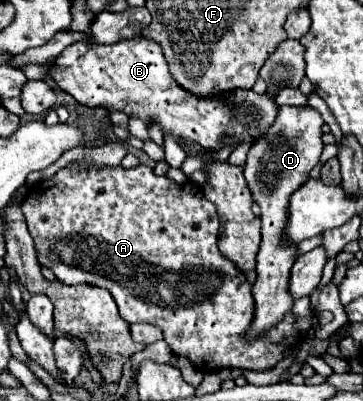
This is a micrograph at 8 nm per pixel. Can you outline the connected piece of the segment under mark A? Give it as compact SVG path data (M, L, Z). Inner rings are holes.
M71 163L67 165L65 169L57 171L53 179L47 179L47 181L41 181L39 183L39 193L33 191L25 197L23 201L23 215L27 219L27 227L29 227L29 233L35 241L35 251L37 251L37 261L41 267L47 267L55 273L55 277L65 283L65 285L79 285L79 283L87 283L87 285L95 285L95 287L105 287L117 307L119 307L119 313L121 317L127 321L127 323L153 323L157 327L163 329L163 335L165 335L165 341L167 345L171 347L171 351L177 355L177 357L187 357L193 367L197 369L203 369L203 371L215 371L215 369L255 369L255 371L265 371L265 369L271 369L275 367L289 349L297 347L301 343L301 331L297 329L297 323L295 323L295 315L293 311L285 313L283 321L279 321L279 325L273 325L269 331L263 331L259 337L255 339L247 339L247 333L251 329L251 323L253 323L253 313L255 313L255 301L251 297L251 283L247 281L247 277L235 267L235 263L231 263L227 257L223 257L217 249L217 233L219 233L219 217L217 217L217 209L211 201L207 201L203 197L203 191L199 185L191 185L189 181L185 183L173 183L169 181L167 177L157 177L153 175L153 171L147 167L147 165L137 165L137 167L131 167L131 169L123 169L121 165L119 167L97 167L93 163L89 165L81 165L81 163Z

